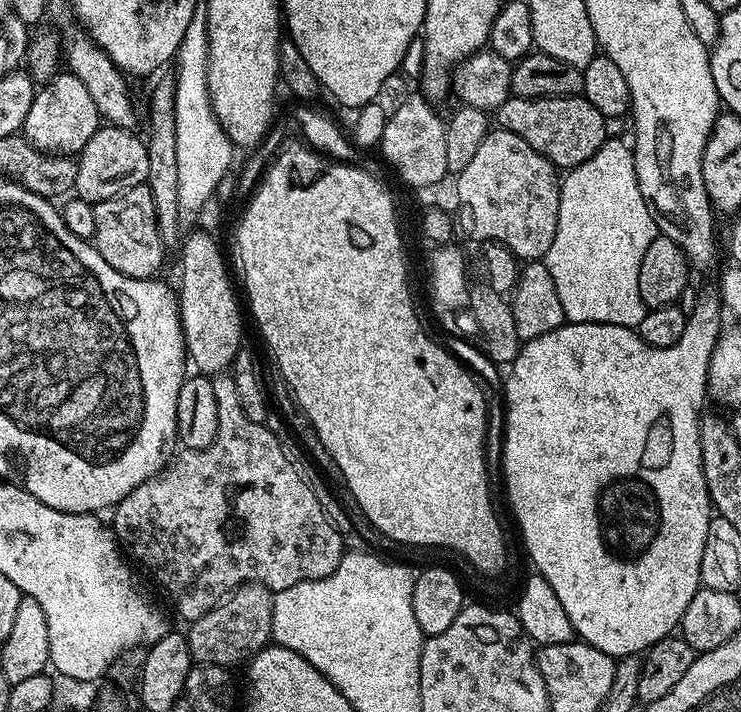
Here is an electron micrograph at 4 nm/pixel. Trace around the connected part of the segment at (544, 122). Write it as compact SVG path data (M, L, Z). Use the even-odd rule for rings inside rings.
M509 96L502 106L496 109L494 120L499 127L510 130L522 138L522 142L530 142L538 154L555 164L557 169L577 168L590 154L594 154L609 139L610 132L606 118L590 106L583 96L567 96L566 98L542 98L527 100L521 96Z

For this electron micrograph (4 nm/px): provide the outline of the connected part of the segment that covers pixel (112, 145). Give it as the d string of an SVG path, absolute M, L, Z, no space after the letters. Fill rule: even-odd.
M102 126L86 142L86 146L75 157L78 166L78 178L74 189L75 195L94 205L103 200L114 198L139 184L147 184L147 146L143 139L136 137L135 131L126 128Z

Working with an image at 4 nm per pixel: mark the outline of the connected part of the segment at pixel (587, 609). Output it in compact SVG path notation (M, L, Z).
M701 291L697 298L697 306L694 312L688 316L686 330L682 330L682 338L674 342L674 346L665 348L655 348L650 346L640 337L639 331L614 326L613 324L570 324L565 322L560 328L550 330L550 334L542 334L538 338L521 343L520 352L516 359L512 361L506 372L506 379L503 381L504 404L508 407L508 425L504 428L504 484L508 487L508 500L512 503L512 512L516 515L516 520L520 523L520 532L524 535L524 548L528 551L528 556L532 559L532 564L539 575L550 582L554 594L558 594L558 602L562 602L562 610L566 610L566 618L570 618L570 626L573 633L583 643L594 646L602 650L613 658L619 658L626 655L643 654L649 648L653 648L660 640L667 640L679 629L680 619L686 614L686 606L690 606L690 598L700 589L700 567L702 566L702 546L706 546L706 530L710 526L714 515L712 499L708 496L708 487L706 478L702 470L702 446L700 445L700 417L705 411L704 400L708 396L708 371L710 370L710 354L714 354L714 346L720 340L722 326L720 326L720 312L722 305L720 297L715 291Z

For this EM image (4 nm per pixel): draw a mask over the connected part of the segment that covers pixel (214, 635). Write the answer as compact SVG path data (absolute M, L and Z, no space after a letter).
M244 584L228 593L227 597L211 608L202 618L191 621L186 635L190 654L196 664L217 664L229 670L235 664L251 661L256 653L269 647L272 640L274 593L261 584Z

